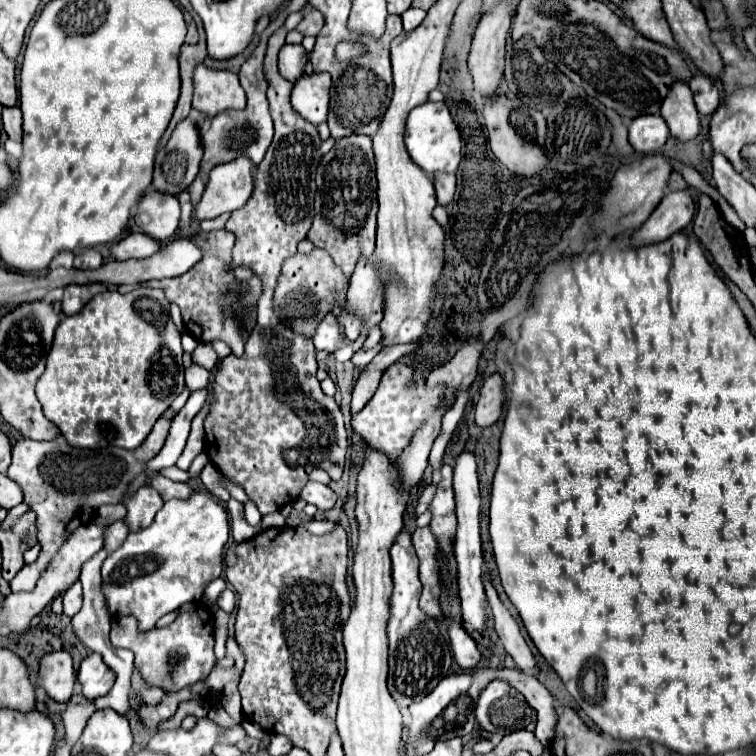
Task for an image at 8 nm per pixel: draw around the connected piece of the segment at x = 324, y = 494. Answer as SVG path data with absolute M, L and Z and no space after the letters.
M308 481L306 487L302 489L300 497L306 503L312 503L312 505L316 505L322 511L332 509L334 503L336 503L336 499L338 499L338 495L328 485L322 485L322 483L316 483L316 481Z

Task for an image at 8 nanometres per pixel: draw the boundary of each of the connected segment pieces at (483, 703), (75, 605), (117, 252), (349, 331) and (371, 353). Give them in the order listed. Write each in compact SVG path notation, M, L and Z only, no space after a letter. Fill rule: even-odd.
M496 679L480 693L474 713L482 729L496 735L508 735L526 727L528 703L514 687Z
M78 581L62 595L62 603L64 603L64 613L68 617L74 617L80 611L80 607L82 607L82 587L80 587Z
M130 233L110 247L110 253L116 261L146 259L146 257L154 255L156 251L158 251L158 243L144 233Z
M342 315L342 325L346 327L346 335L354 341L360 337L360 331L364 327L364 321L356 315Z
M382 341L378 343L378 345L374 345L372 349L360 349L360 351L356 351L354 355L352 355L352 363L356 365L356 367L366 367L374 357L376 357L376 353L380 353L380 347L382 347Z

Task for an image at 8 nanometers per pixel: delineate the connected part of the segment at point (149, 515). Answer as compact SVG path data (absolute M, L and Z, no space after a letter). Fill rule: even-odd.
M150 485L140 487L134 495L124 499L124 507L126 507L124 523L128 531L132 533L132 531L140 531L148 527L154 521L154 515L158 513L162 505L164 505L162 497Z

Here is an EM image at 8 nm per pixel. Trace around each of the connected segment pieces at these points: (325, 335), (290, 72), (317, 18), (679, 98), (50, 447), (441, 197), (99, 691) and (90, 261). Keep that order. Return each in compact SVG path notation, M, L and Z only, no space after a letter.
M326 315L326 319L318 325L316 329L316 335L312 337L314 339L314 347L318 351L328 351L330 355L340 349L342 345L350 345L352 341L348 337L342 335L340 331L340 323L338 323L338 317L336 315Z
M284 45L278 55L278 69L280 75L288 81L296 81L300 75L304 75L308 57L302 45Z
M310 3L304 5L304 17L298 23L296 31L300 31L302 35L318 35L322 27L324 27L324 15L318 9L314 9Z
M676 83L660 109L670 135L678 141L692 141L700 133L700 115L696 111L692 91L686 83Z
M166 409L166 413L160 415L146 441L134 451L74 449L66 443L62 435L58 435L52 441L24 439L16 443L16 447L12 449L12 465L8 467L8 477L20 485L24 493L24 503L28 503L30 509L36 513L38 543L42 545L42 551L34 563L24 565L20 573L16 573L16 577L10 581L10 589L14 593L32 591L36 579L46 569L50 559L56 555L60 545L76 527L90 523L100 505L120 503L124 491L128 491L128 483L132 483L132 479L136 479L136 475L144 471L144 463L148 463L148 459L154 459L160 453L174 417L176 411Z
M436 173L432 177L432 181L434 181L438 205L448 205L452 201L452 197L454 197L454 191L456 191L456 175L452 175L452 173Z
M90 653L78 669L78 681L82 685L82 695L88 701L94 701L96 697L106 695L112 689L114 679L116 679L116 673L102 661L98 653Z
M84 249L74 259L76 269L96 269L100 265L102 265L102 255L96 249Z

